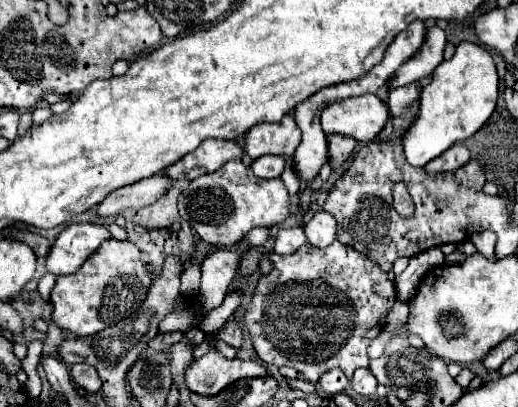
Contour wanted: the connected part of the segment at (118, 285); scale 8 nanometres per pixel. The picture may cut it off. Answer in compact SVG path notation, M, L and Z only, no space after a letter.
M115 238L105 240L93 256L73 274L59 276L51 290L53 320L59 328L73 332L75 336L91 336L105 330L137 312L151 288L153 274L141 260L141 250L131 242L119 242Z

